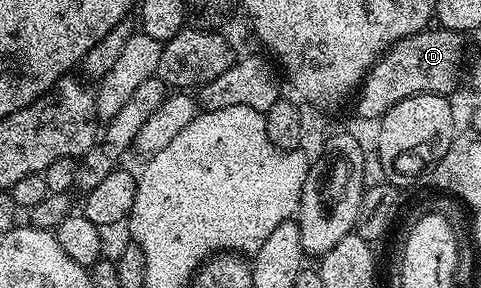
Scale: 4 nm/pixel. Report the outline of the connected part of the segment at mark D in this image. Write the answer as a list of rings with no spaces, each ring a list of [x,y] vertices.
[[[425,29],[417,35],[406,37],[388,48],[375,65],[368,71],[367,77],[358,88],[355,96],[356,111],[364,119],[379,120],[391,107],[396,107],[398,101],[415,95],[442,95],[451,96],[451,91],[460,83],[460,66],[464,63],[465,36],[458,31],[445,31],[443,29]]]

